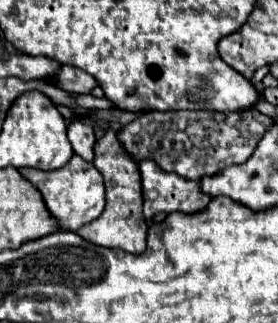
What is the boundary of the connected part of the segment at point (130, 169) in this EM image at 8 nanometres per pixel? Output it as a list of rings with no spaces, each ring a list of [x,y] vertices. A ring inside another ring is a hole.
[[[108,129],[106,135],[96,141],[94,167],[102,173],[104,183],[106,183],[106,209],[96,221],[92,221],[92,225],[80,227],[78,235],[100,247],[124,249],[128,253],[142,253],[146,249],[146,229],[148,227],[142,215],[140,171],[138,171],[138,163],[116,141],[116,131]]]

